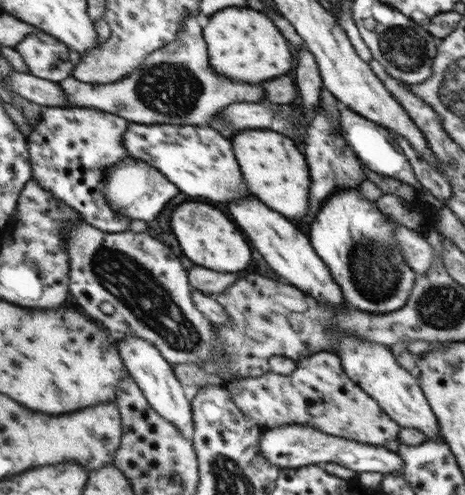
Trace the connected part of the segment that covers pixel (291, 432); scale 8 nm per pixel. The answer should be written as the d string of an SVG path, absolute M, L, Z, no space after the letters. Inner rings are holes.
M300 424L272 428L263 432L259 440L260 456L266 462L275 464L280 469L307 467L308 465L323 465L336 463L344 468L361 472L381 472L382 474L401 474L404 462L398 453L390 452L385 447L360 444L356 440L336 438L314 428L306 428Z

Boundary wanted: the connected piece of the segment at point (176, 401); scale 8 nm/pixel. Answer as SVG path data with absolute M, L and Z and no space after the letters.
M128 336L124 342L119 342L119 355L123 357L123 363L130 376L143 391L143 395L164 416L164 420L171 421L172 425L176 425L176 428L180 429L180 432L189 425L194 426L193 406L184 395L184 390L180 385L181 381L176 375L173 365L151 341L139 336Z

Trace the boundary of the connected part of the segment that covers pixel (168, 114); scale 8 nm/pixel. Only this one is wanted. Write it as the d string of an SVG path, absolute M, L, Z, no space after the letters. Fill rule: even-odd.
M196 17L187 18L179 31L178 38L166 47L159 48L154 54L148 55L144 63L134 75L126 79L116 80L110 84L86 84L73 77L60 81L58 86L66 92L69 103L76 107L102 109L104 112L115 113L131 123L138 124L165 124L178 126L206 125L217 111L224 109L232 103L258 103L265 98L265 90L256 84L246 84L238 80L226 80L220 76L214 67L208 62L208 46L204 42L202 28L196 21Z

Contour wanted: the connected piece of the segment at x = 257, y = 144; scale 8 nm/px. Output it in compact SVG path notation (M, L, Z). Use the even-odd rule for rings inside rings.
M270 129L241 130L233 140L235 156L251 194L276 212L283 213L289 221L303 226L310 212L312 180L306 154L297 141Z

